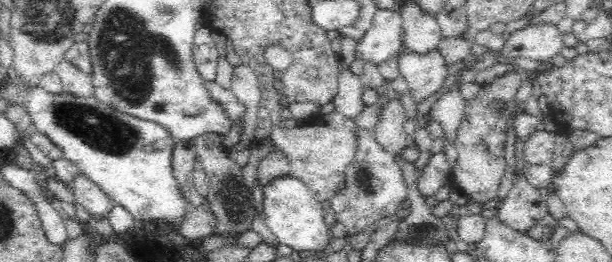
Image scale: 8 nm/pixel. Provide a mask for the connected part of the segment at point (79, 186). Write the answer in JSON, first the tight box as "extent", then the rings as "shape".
{"extent":[70,174,111,214],"shape":[[[82,174],[70,184],[70,188],[75,201],[87,209],[89,213],[107,214],[110,210],[111,199],[105,190]]]}

